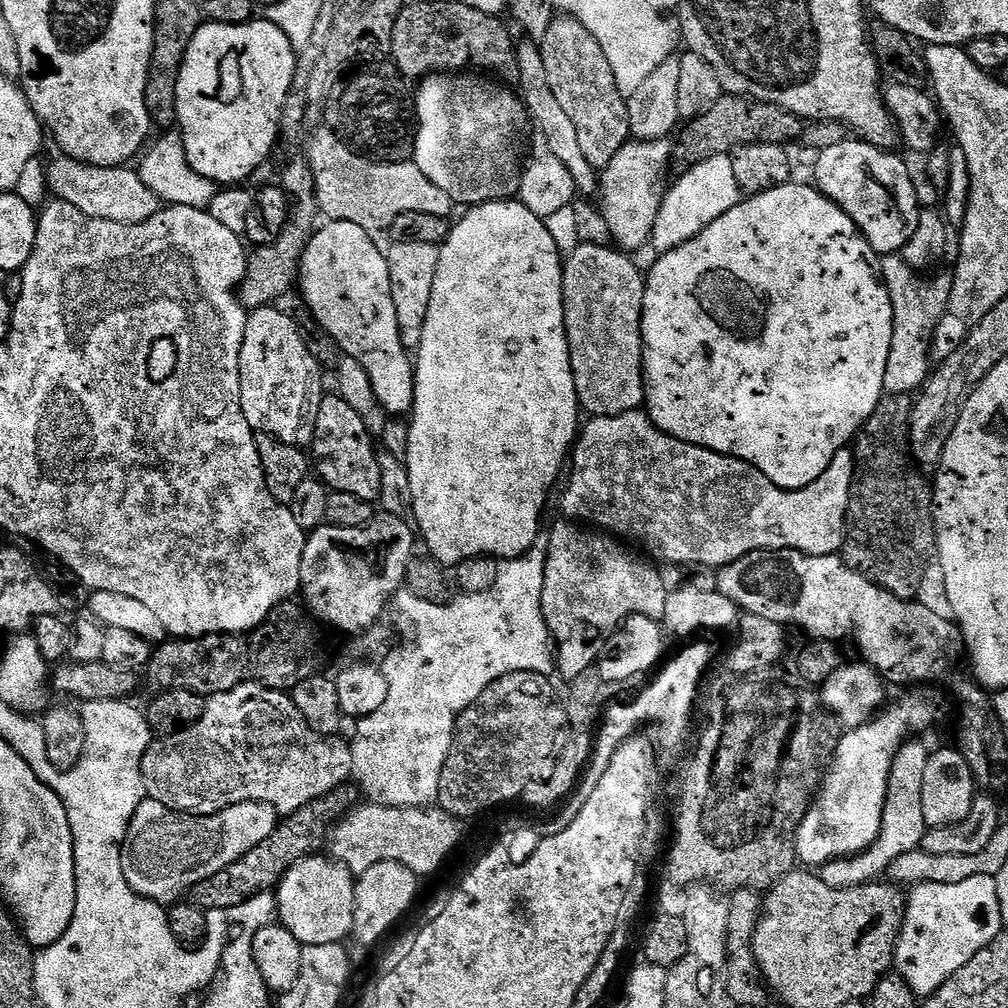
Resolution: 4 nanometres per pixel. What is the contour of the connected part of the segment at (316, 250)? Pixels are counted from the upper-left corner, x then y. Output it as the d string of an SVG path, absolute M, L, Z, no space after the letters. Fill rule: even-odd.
M333 220L317 227L312 233L312 240L306 246L300 262L298 288L304 291L307 311L312 313L325 330L333 336L339 351L344 356L362 362L362 370L370 374L374 394L381 409L392 418L404 418L411 413L416 389L414 360L409 349L405 348L398 330L398 310L394 310L394 298L390 290L390 270L388 257L375 244L373 233L354 226L354 222Z

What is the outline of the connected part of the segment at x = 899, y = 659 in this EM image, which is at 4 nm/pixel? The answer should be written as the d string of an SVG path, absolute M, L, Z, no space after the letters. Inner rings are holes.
M767 548L766 550L754 550L750 554L746 554L742 558L738 558L734 562L725 564L723 568L715 573L716 584L715 591L721 592L726 598L730 598L730 602L734 602L737 609L743 610L749 616L761 616L762 618L770 618L770 622L778 622L785 626L793 624L796 628L801 628L804 632L809 632L810 637L817 641L833 641L853 640L860 647L863 663L869 664L880 673L881 677L889 685L892 684L912 684L908 686L932 686L928 684L936 684L940 680L940 676L944 676L952 668L952 655L955 654L956 640L958 644L958 632L954 627L953 621L945 614L934 614L930 610L926 610L926 606L922 606L919 602L911 600L900 600L894 594L890 594L886 590L882 590L874 582L870 582L862 574L858 574L854 570L850 570L850 566L846 566L843 555L833 554L830 556L811 556L805 552L798 550L790 550L789 548Z

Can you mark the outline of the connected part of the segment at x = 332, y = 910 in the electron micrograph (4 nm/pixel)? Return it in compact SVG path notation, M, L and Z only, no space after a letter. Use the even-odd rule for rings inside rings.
M313 854L300 859L276 887L277 919L303 947L343 943L351 929L348 903L354 892L354 878L345 866Z

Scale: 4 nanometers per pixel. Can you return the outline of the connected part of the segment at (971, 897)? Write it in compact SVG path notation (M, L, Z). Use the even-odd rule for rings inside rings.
M981 874L964 882L953 885L917 884L907 893L904 910L904 925L900 927L900 936L896 940L894 972L906 982L906 986L917 998L933 996L978 950L985 948L1005 927L1002 910L998 902L998 886L995 876Z

